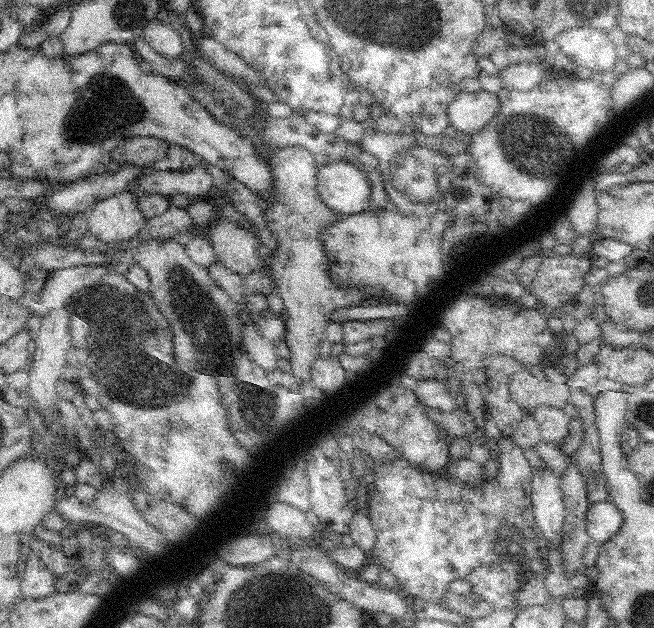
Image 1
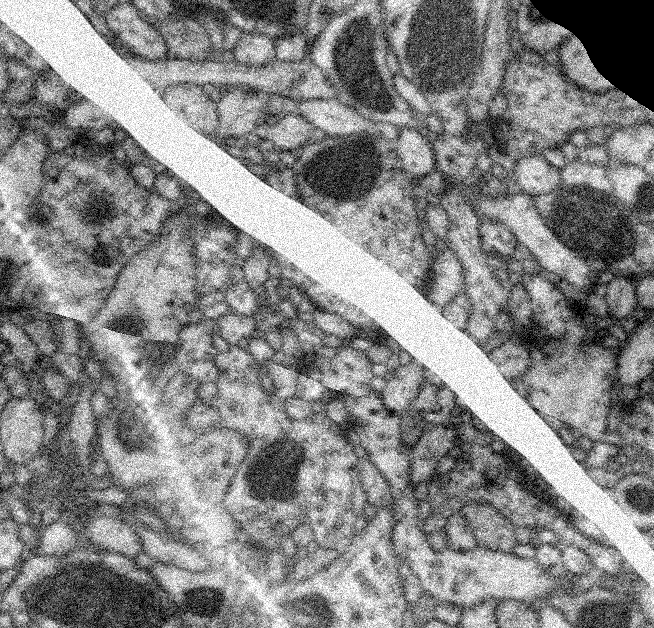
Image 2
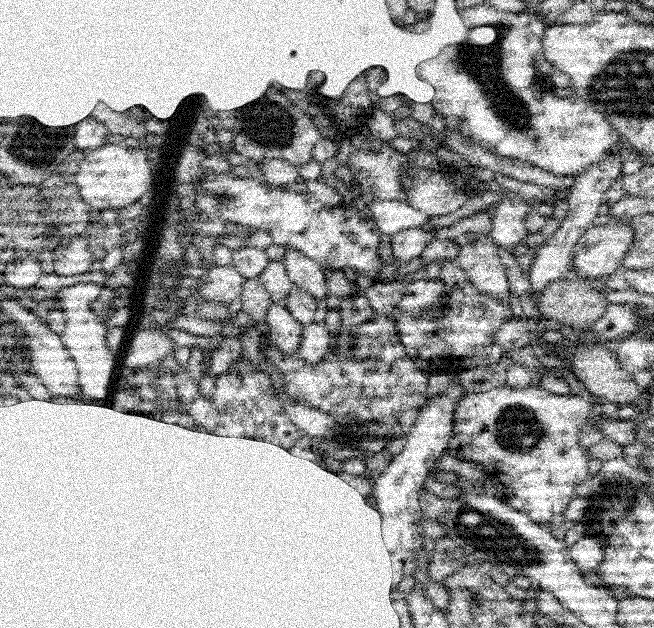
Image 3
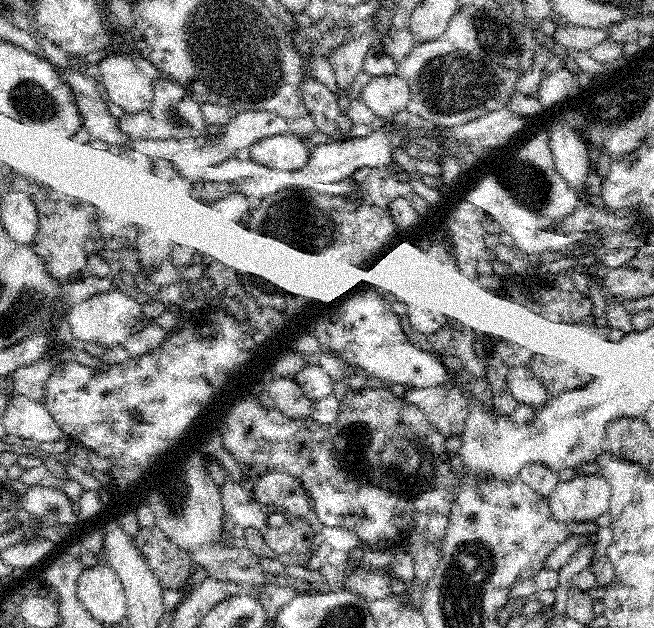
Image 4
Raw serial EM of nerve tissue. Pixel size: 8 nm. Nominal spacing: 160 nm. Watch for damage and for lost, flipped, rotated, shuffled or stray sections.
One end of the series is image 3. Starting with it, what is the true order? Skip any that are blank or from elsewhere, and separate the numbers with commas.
3, 4, 2, 1

